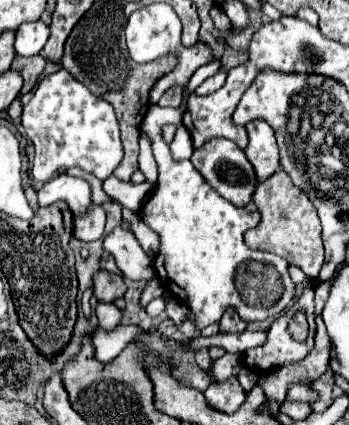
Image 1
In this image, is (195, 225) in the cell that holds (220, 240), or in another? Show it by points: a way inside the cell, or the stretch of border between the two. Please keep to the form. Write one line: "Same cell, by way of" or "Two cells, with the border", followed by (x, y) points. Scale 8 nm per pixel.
Same cell, by way of (208, 230)

